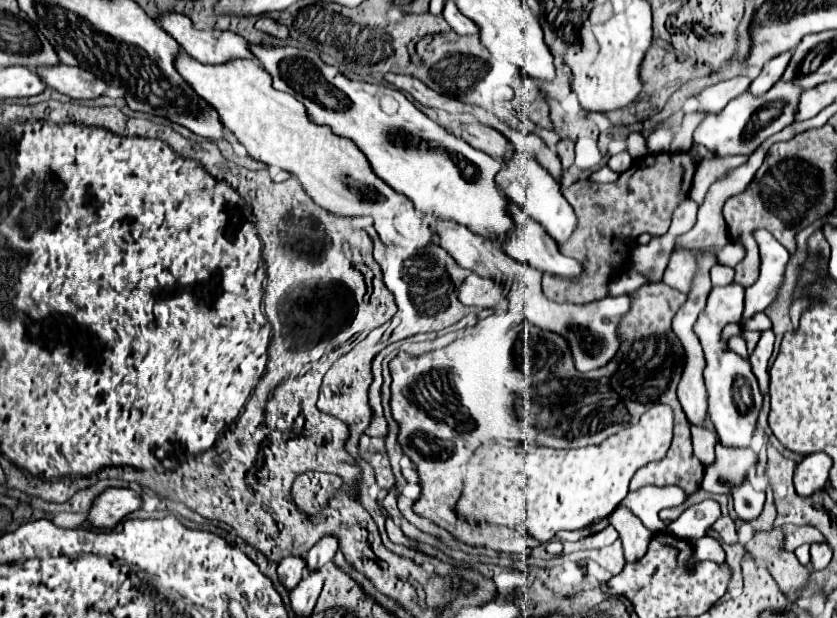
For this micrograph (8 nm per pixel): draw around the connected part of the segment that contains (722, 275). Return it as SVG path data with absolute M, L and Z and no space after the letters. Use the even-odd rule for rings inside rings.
M716 264L714 268L712 268L712 284L714 286L718 286L718 284L730 284L732 282L732 268L728 268L728 266L724 266L724 264Z

